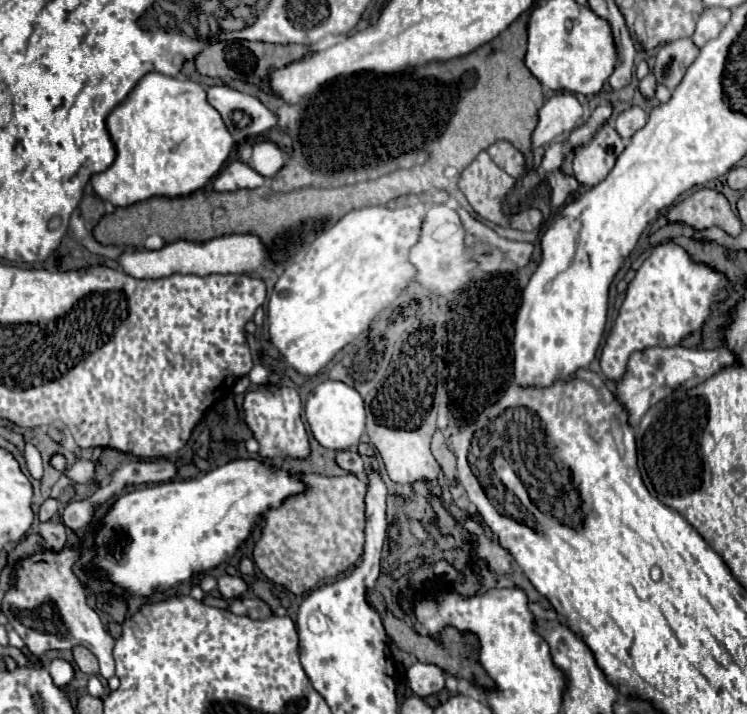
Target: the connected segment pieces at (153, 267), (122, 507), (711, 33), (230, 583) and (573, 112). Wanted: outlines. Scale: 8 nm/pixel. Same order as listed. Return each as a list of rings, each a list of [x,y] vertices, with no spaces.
[[[233,234],[233,236],[221,236],[207,242],[173,242],[163,246],[161,250],[137,250],[137,252],[125,252],[119,260],[121,268],[133,276],[133,278],[163,278],[171,274],[241,274],[257,270],[265,262],[265,246],[257,242],[251,234]]]
[[[235,460],[235,462],[229,462],[225,466],[218,467],[212,471],[202,474],[198,478],[190,478],[185,480],[170,480],[167,482],[148,484],[141,488],[136,488],[133,492],[121,496],[115,506],[111,508],[111,512],[105,516],[101,528],[95,532],[95,544],[97,544],[97,558],[95,558],[95,566],[97,568],[103,568],[109,576],[109,580],[117,586],[121,586],[123,590],[131,592],[133,596],[143,596],[143,598],[149,598],[155,590],[167,590],[167,588],[173,588],[181,582],[187,582],[193,578],[193,574],[197,572],[203,572],[203,570],[209,570],[209,568],[215,568],[217,564],[225,562],[227,558],[231,558],[249,538],[251,534],[251,526],[265,514],[265,510],[273,508],[273,506],[279,506],[285,498],[289,498],[289,494],[299,494],[301,490],[305,490],[305,484],[299,480],[297,474],[289,474],[287,470],[271,470],[267,466],[261,464],[261,460]]]
[[[725,8],[703,10],[701,18],[697,20],[693,42],[697,42],[697,46],[701,48],[705,42],[717,38],[719,32],[723,30],[723,26],[729,22],[729,18],[731,18],[731,10],[725,10]]]
[[[223,574],[217,578],[217,590],[221,592],[221,596],[225,600],[233,600],[233,598],[239,598],[245,594],[247,590],[247,584],[243,578],[239,576],[229,576],[229,574]]]
[[[559,92],[549,98],[539,110],[539,122],[531,136],[531,148],[541,148],[553,142],[559,134],[573,130],[583,118],[583,108],[573,94]]]

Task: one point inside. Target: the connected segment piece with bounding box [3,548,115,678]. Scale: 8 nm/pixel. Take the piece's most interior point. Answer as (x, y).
(47, 608)

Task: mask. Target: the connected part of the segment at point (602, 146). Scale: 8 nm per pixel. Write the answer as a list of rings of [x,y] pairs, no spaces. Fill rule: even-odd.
[[[603,126],[589,144],[581,146],[573,158],[573,172],[581,184],[599,184],[613,168],[617,156],[625,150],[623,138],[611,128]]]

